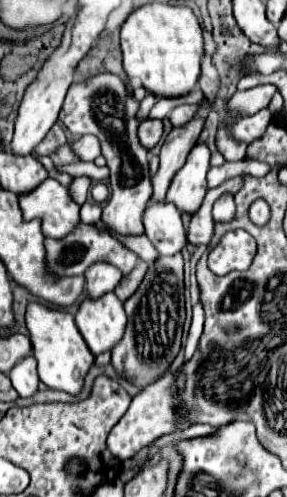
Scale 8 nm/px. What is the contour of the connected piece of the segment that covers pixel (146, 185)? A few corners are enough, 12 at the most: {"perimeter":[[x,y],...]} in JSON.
{"perimeter":[[122,78],[70,86],[60,122],[110,168],[102,220],[142,234],[152,196],[138,102]]}

